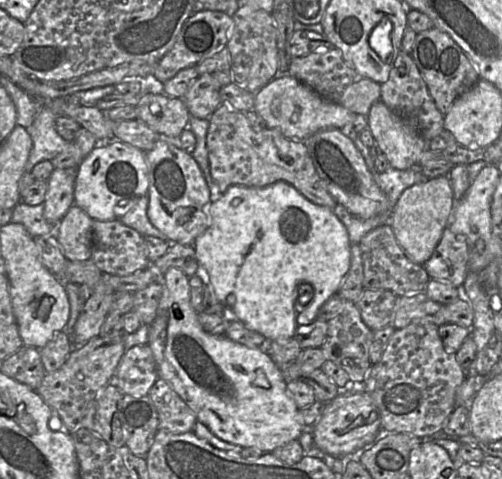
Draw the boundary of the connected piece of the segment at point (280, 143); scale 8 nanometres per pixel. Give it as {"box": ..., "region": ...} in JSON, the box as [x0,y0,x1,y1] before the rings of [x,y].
{"box":[207,103,338,209],"region":[[[222,103],[209,117],[207,151],[210,173],[221,193],[234,185],[265,187],[284,181],[314,204],[333,209],[338,203],[316,171],[304,141],[288,139],[276,128],[253,129],[244,112]]]}

